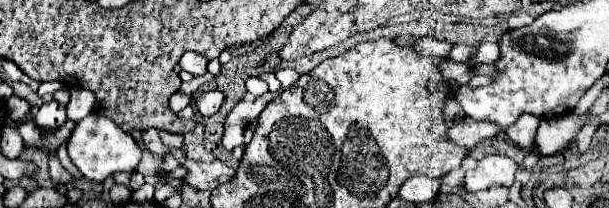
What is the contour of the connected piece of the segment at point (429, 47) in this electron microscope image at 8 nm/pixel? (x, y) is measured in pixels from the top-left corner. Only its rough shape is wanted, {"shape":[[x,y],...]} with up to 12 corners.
{"shape":[[416,38],[418,56],[448,56],[454,44],[436,38]]}

